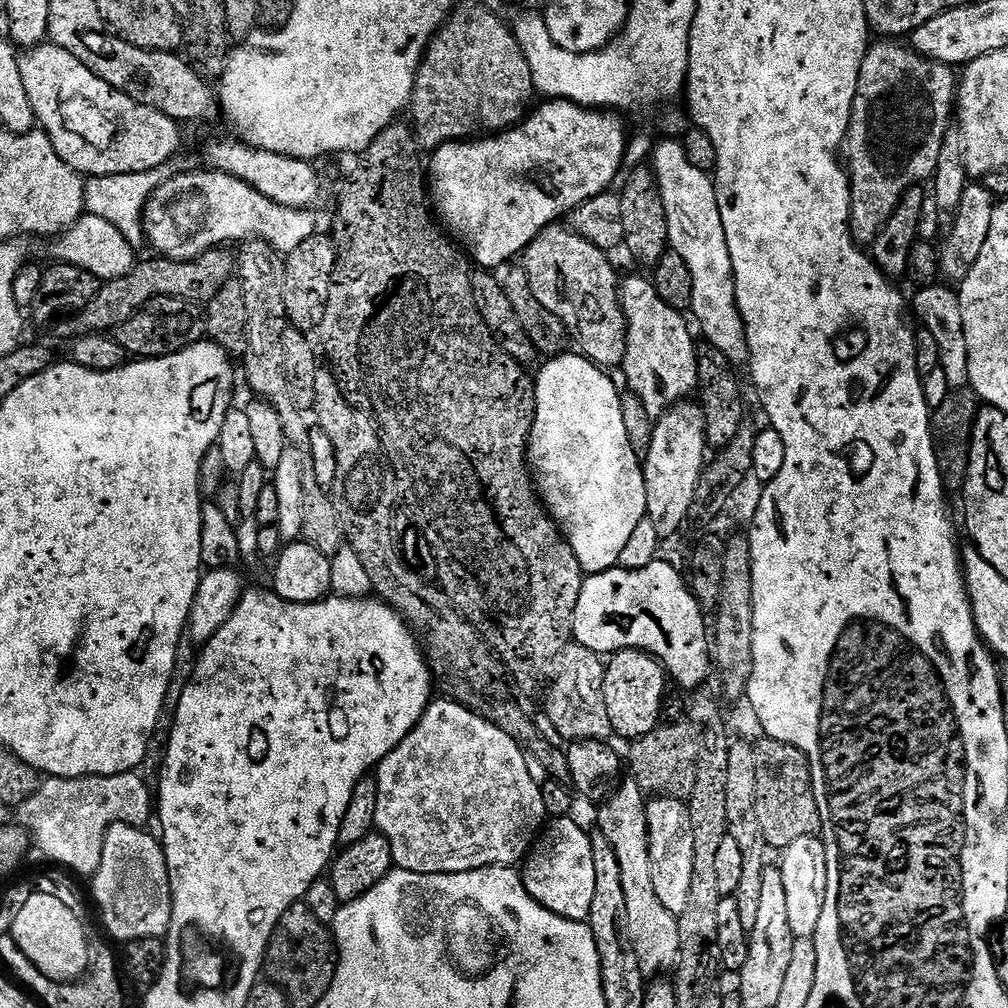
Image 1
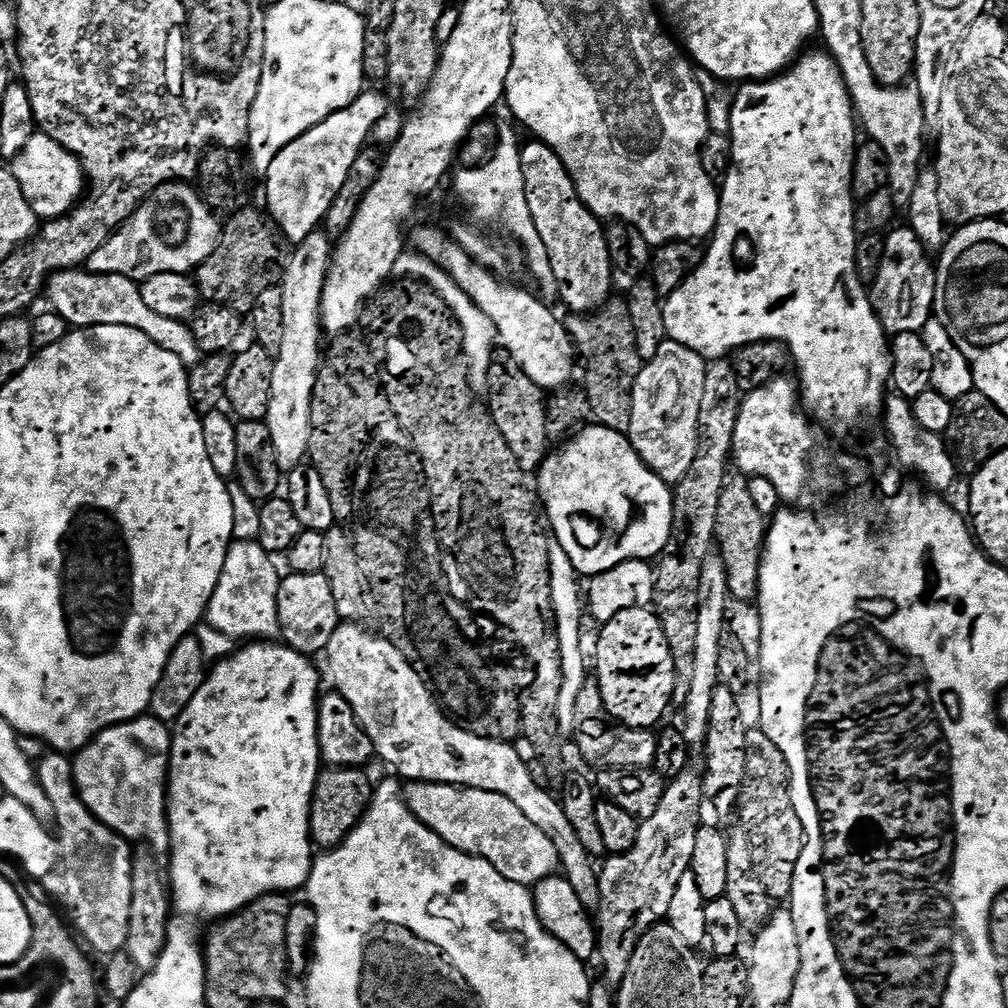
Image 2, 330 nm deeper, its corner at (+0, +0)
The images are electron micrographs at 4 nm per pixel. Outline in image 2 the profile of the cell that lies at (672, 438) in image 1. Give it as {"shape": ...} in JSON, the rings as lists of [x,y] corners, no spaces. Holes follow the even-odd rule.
{"shape":[[[664,339],[658,354],[641,367],[634,394],[628,441],[642,462],[668,485],[679,484],[694,462],[698,446],[698,410],[702,410],[702,389],[706,386],[708,364],[694,350]]]}

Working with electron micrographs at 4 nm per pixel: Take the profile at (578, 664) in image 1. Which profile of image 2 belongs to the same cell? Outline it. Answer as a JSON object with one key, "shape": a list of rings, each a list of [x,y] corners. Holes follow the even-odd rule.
{"shape":[[[585,682],[578,690],[578,698],[574,702],[574,726],[570,736],[576,739],[576,748],[580,756],[588,764],[593,764],[596,770],[606,768],[650,768],[655,762],[656,737],[655,731],[646,728],[628,728],[625,724],[614,722],[602,702],[600,686],[595,682]]]}

